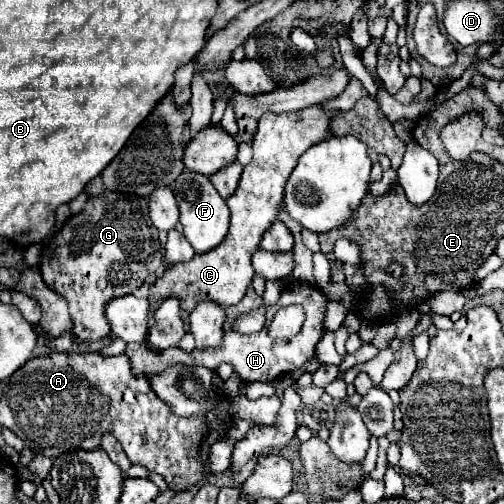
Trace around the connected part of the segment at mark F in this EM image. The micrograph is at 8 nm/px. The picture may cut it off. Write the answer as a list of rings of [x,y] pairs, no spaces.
[[[183,171],[171,185],[171,189],[179,203],[183,235],[191,243],[195,253],[207,253],[213,247],[217,247],[229,231],[229,207],[225,199],[217,193],[217,189],[211,185],[209,177],[195,171]]]

